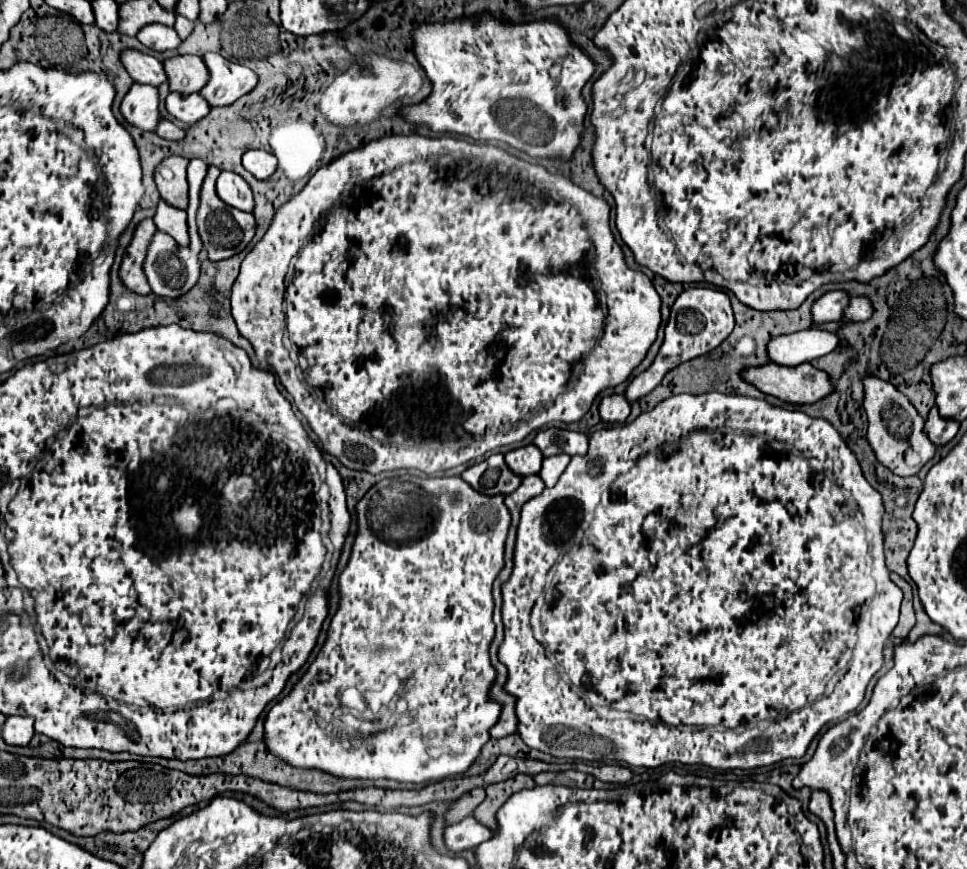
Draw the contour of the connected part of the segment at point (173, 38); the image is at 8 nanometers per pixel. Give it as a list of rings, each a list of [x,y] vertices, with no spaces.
[[[146,24],[138,34],[136,38],[152,48],[152,50],[158,50],[158,52],[164,52],[164,50],[174,50],[182,40],[178,38],[176,30],[172,26],[164,26],[164,24]]]

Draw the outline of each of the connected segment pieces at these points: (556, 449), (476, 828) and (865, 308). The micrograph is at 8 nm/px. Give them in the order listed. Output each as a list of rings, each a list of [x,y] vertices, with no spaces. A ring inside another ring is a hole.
[[[562,428],[540,430],[534,438],[534,444],[540,448],[544,456],[554,456],[554,454],[574,456],[588,452],[588,436],[584,432],[572,432]]]
[[[472,816],[464,818],[458,824],[450,824],[444,828],[444,842],[450,852],[460,852],[460,850],[470,850],[482,844],[492,836],[492,830],[484,828],[478,824]]]
[[[854,296],[850,300],[850,306],[844,312],[844,318],[848,322],[852,322],[852,320],[868,320],[872,316],[872,312],[874,312],[872,302],[866,296]]]

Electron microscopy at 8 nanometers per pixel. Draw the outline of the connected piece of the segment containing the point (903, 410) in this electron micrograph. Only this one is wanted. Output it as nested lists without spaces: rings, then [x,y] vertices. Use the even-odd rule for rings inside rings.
[[[868,374],[864,384],[864,410],[868,414],[868,442],[876,458],[898,476],[912,476],[934,456],[934,444],[924,432],[924,420],[918,416],[910,400],[890,382]]]

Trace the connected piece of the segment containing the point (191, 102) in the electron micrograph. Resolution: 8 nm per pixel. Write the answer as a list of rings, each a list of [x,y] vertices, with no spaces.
[[[170,92],[166,98],[166,110],[176,118],[182,120],[184,124],[194,124],[198,122],[202,116],[208,114],[210,106],[208,102],[202,98],[202,94],[192,92],[188,96],[180,94],[180,92]]]

